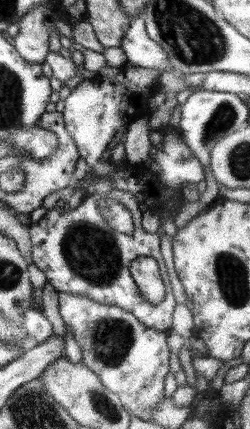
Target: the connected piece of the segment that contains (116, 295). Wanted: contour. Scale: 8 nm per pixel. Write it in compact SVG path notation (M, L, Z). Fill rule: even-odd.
M114 189L107 194L86 194L76 208L59 208L54 205L44 217L31 223L28 230L32 241L32 263L46 275L46 282L56 291L81 295L105 305L115 305L131 312L145 327L161 332L171 332L175 305L149 303L137 287L129 266L140 255L153 257L159 262L160 276L165 282L165 299L175 303L171 297L171 284L167 276L166 263L160 252L160 237L157 233L143 230L142 211L139 198L129 191ZM114 199L132 213L135 229L131 235L115 231L101 215L98 201Z

